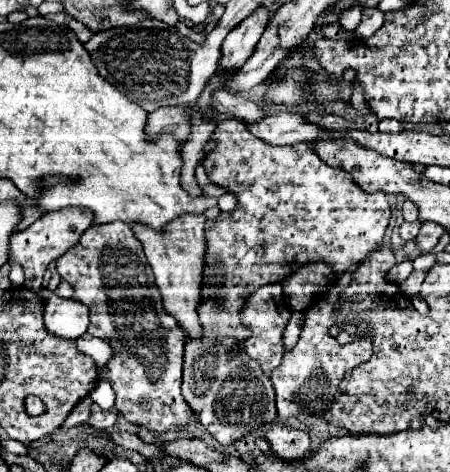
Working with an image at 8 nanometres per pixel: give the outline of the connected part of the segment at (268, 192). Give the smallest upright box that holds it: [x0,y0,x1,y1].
[183,118,391,446]

